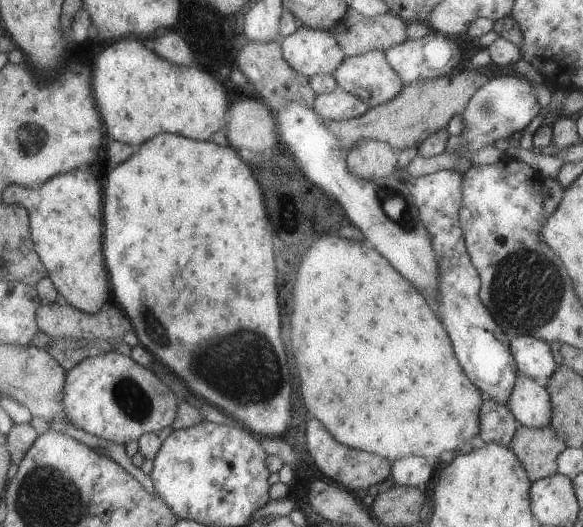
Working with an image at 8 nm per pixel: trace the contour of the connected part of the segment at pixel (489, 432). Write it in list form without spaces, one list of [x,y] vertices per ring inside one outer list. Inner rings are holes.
[[[484,398],[480,408],[478,435],[486,444],[497,443],[509,447],[516,429],[516,418],[508,406]]]

